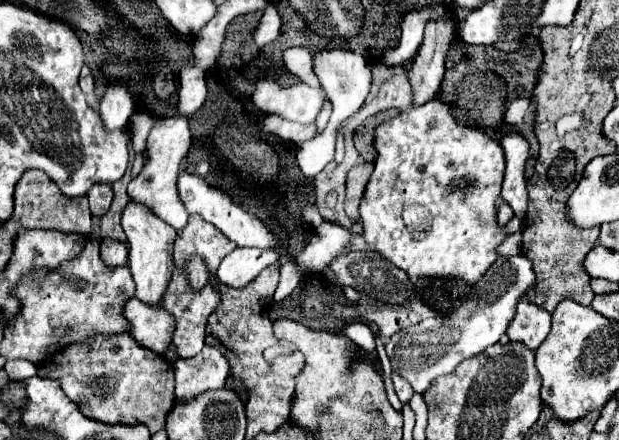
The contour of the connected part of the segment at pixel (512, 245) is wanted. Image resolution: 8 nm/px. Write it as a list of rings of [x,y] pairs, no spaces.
[[[521,232],[514,233],[506,237],[496,250],[500,256],[504,257],[511,257],[520,254],[522,250]]]

